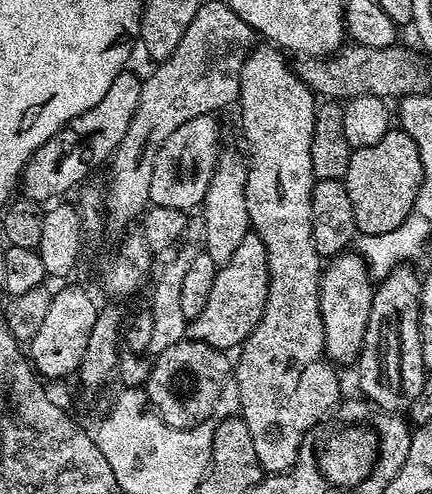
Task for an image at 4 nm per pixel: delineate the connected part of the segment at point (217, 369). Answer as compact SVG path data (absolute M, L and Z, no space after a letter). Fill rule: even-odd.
M181 341L152 359L152 372L146 384L146 398L156 416L167 427L196 427L215 412L224 384L230 379L230 359L216 347L195 341Z

